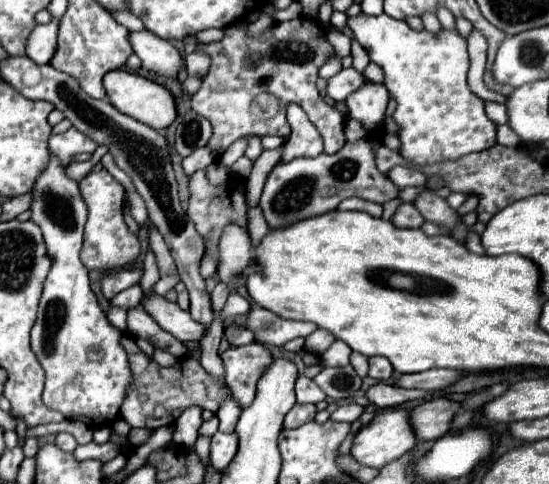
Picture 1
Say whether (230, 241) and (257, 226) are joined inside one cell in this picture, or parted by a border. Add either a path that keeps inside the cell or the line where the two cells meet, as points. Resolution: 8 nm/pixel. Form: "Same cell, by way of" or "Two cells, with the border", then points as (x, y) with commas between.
Two cells, with the border (246, 226), (248, 233), (250, 234), (251, 242), (254, 249)

